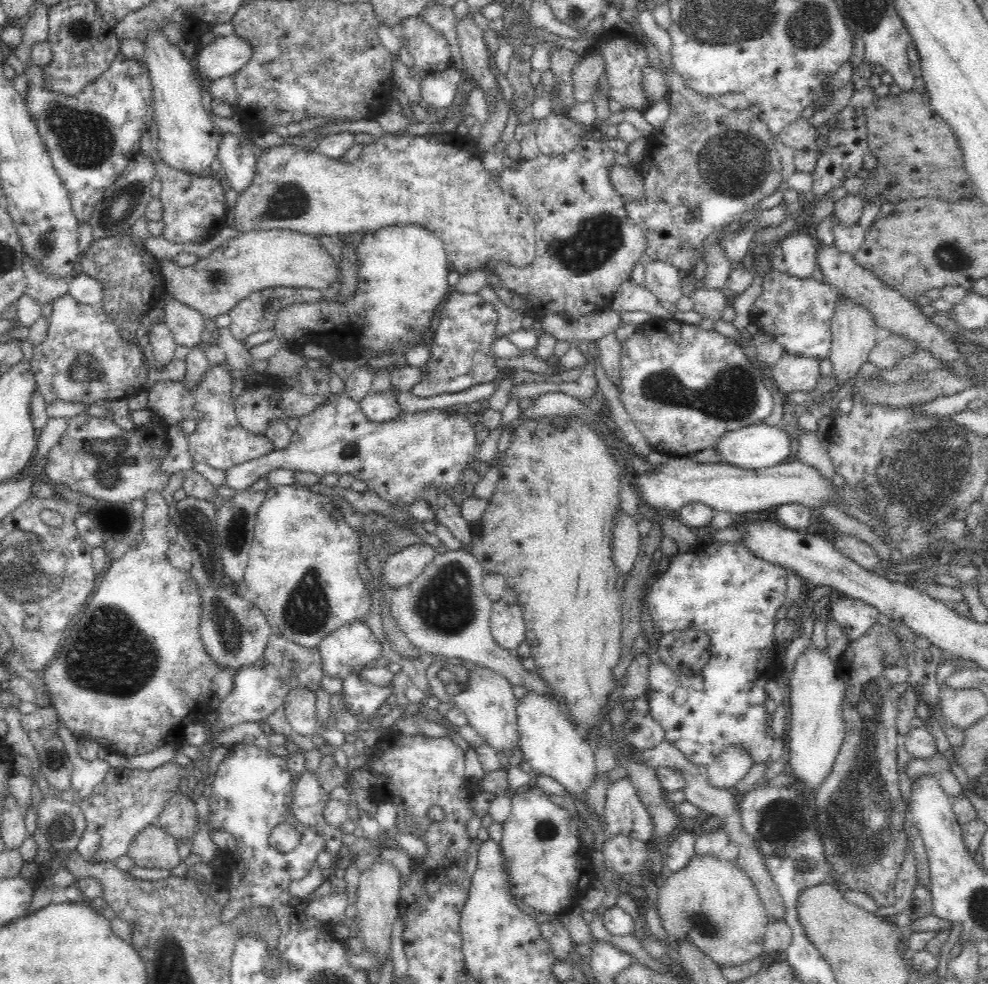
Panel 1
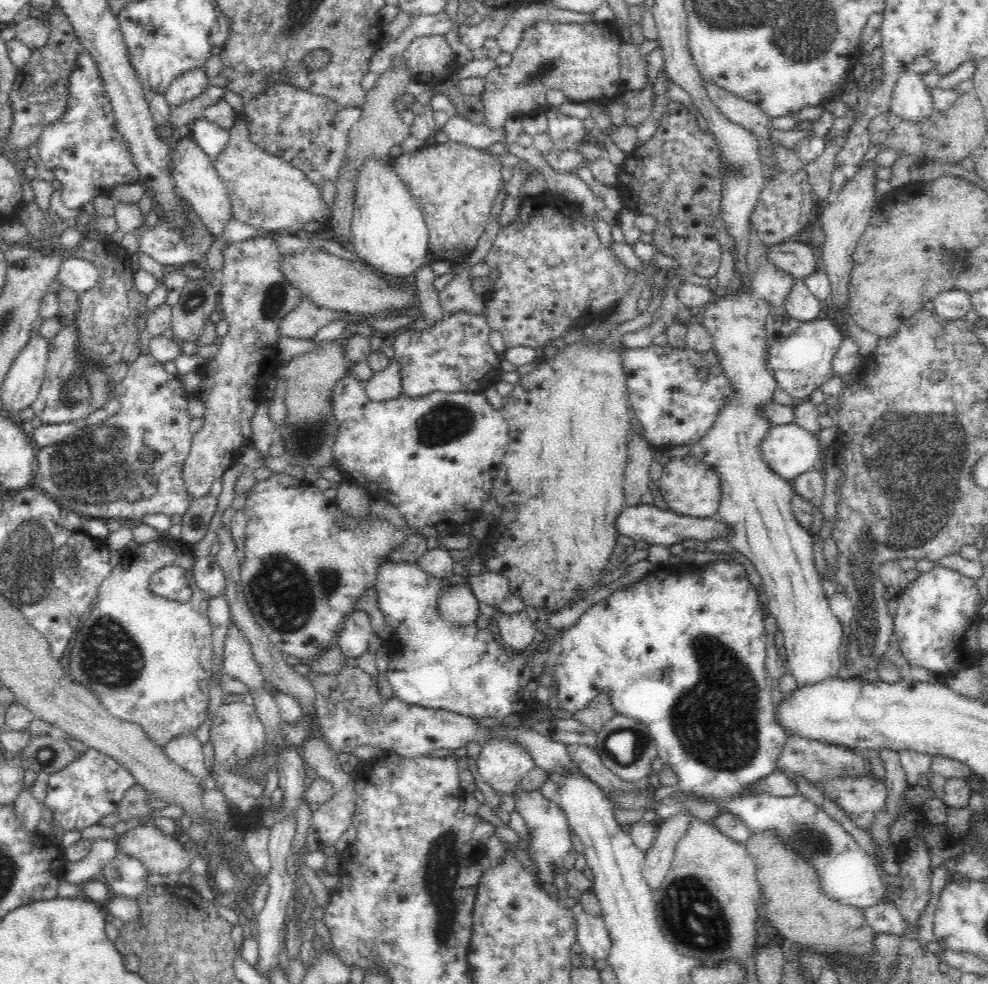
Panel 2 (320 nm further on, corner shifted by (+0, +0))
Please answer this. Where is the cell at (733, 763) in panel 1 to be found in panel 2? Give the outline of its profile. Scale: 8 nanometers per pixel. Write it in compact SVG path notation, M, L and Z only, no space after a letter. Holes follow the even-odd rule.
M680 814L657 826L656 839L644 851L645 858L641 868L641 875L652 892L663 885L665 876L670 870L678 840L681 840L686 833L693 818L691 814L686 814L686 816Z

